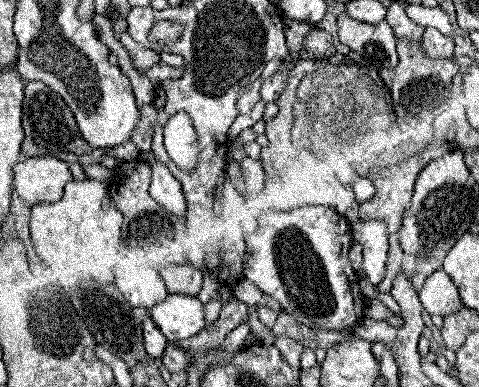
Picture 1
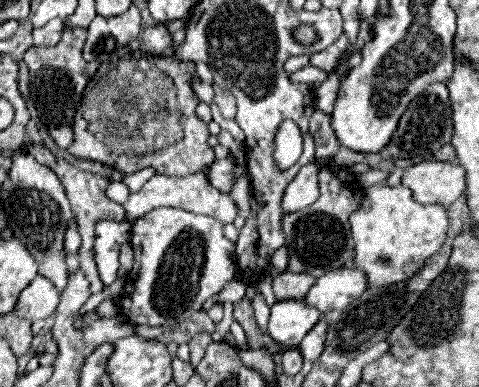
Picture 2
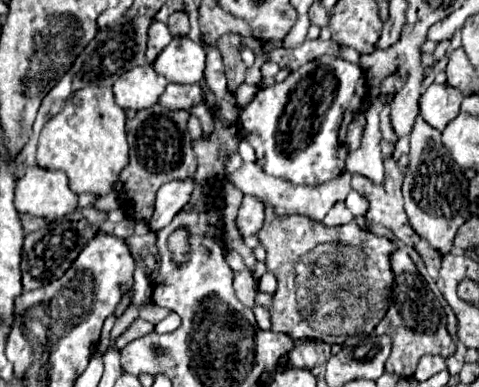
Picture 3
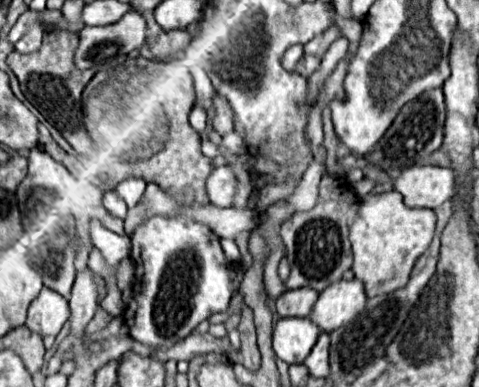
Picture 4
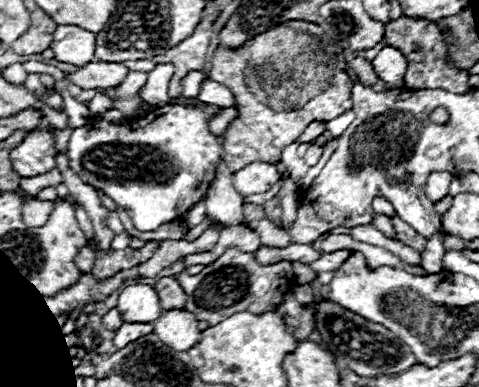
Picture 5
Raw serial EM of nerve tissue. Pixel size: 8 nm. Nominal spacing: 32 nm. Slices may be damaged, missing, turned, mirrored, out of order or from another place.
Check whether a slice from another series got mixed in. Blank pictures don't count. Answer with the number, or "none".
none

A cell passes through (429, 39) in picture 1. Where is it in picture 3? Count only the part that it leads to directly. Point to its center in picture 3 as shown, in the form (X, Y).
(428, 366)

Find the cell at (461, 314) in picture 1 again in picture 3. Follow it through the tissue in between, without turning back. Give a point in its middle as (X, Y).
(461, 73)

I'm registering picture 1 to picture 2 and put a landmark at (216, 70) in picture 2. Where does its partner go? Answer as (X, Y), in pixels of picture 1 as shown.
(255, 69)

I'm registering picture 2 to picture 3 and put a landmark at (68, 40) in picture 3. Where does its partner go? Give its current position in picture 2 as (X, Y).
(425, 321)

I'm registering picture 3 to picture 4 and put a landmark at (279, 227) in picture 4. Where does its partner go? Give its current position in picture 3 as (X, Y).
(199, 169)

